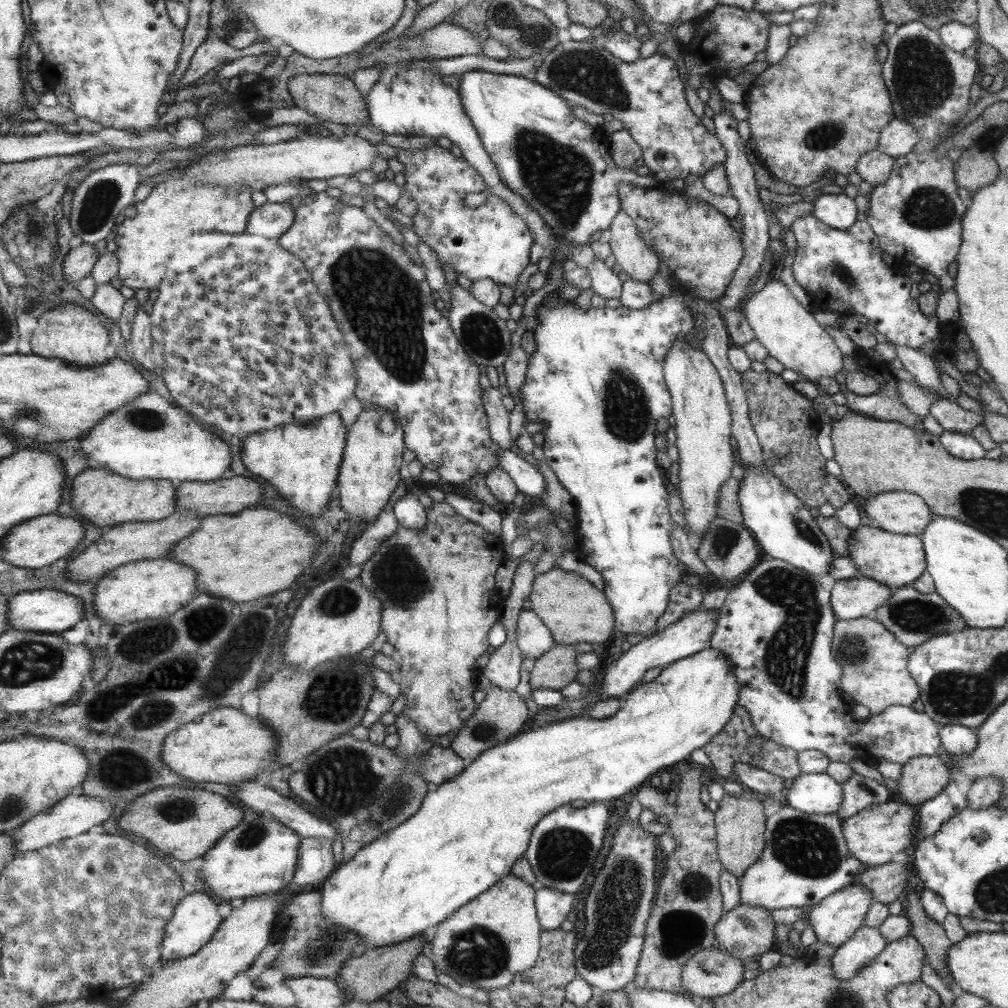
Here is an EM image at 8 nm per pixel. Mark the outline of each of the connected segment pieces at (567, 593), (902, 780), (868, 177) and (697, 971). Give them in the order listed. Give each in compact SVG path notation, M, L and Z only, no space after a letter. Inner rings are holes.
M557 566L549 569L543 574L537 574L533 579L531 592L528 596L530 610L533 611L539 620L551 631L551 637L555 644L573 645L579 642L605 642L611 636L611 630L615 625L615 612L607 601L604 594L589 581L573 571L564 571Z
M937 754L916 756L902 764L897 780L897 793L910 806L919 806L948 786L949 769Z
M873 149L872 151L865 152L857 160L856 173L860 176L861 181L870 184L872 189L874 186L887 180L891 168L893 168L893 162L893 157Z
M707 947L684 963L681 984L691 999L729 994L744 978L744 961Z

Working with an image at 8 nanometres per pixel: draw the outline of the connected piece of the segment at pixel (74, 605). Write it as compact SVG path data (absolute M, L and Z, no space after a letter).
M35 590L35 592L16 592L9 599L9 626L7 630L17 629L26 631L37 631L49 634L59 634L71 630L77 622L81 622L83 618L90 618L89 608L85 608L85 601L81 597L77 597L68 592L59 592L59 590Z

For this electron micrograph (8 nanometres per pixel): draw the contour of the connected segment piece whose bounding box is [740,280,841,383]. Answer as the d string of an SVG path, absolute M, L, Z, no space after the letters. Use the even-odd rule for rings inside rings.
M768 280L756 286L755 293L741 304L740 309L753 331L754 338L784 369L797 372L804 380L818 380L823 383L841 370L841 352L833 344L831 336L813 320L809 312L805 312L797 304L797 300L781 282Z

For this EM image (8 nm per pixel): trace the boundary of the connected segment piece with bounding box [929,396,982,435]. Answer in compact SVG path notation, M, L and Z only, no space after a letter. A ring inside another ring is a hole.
M943 396L930 408L929 414L941 425L943 431L969 435L970 431L982 425L982 417L975 412L962 410L956 403Z

